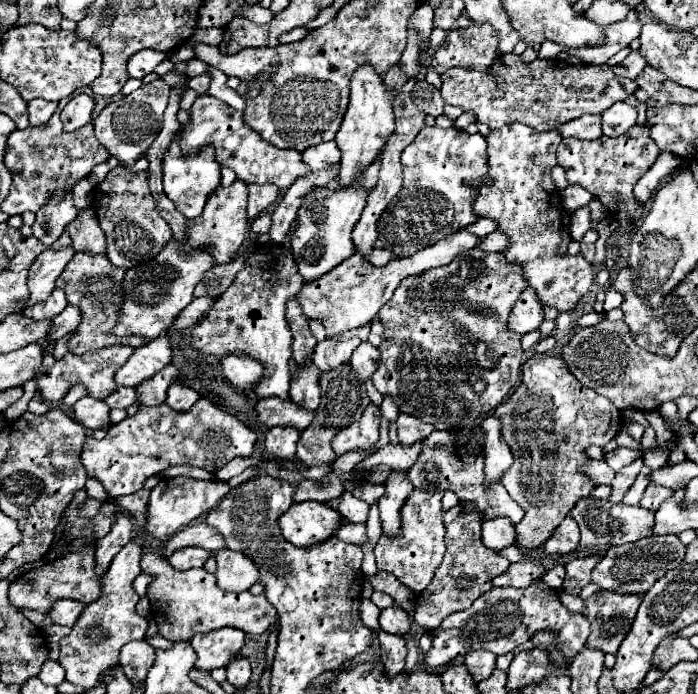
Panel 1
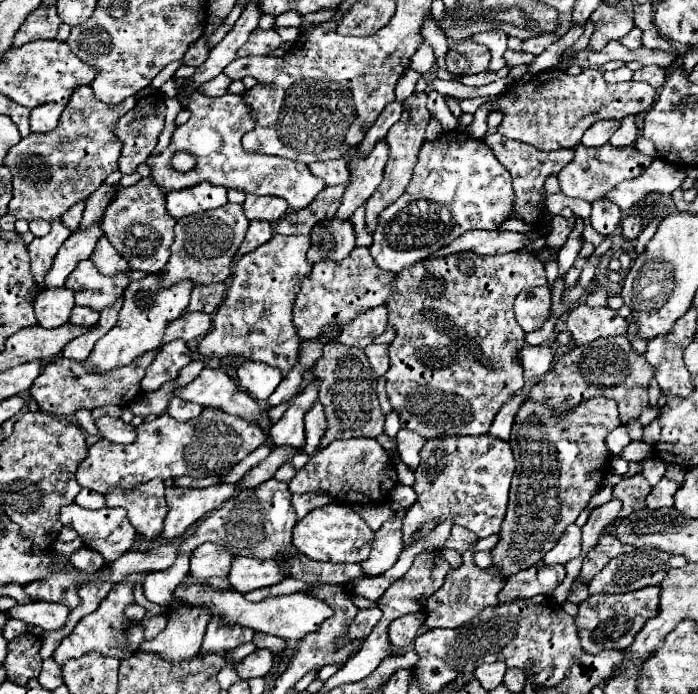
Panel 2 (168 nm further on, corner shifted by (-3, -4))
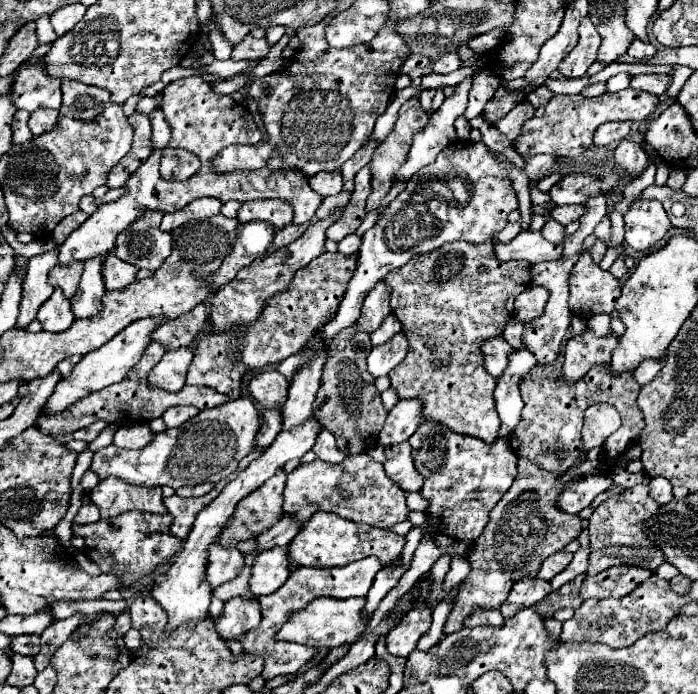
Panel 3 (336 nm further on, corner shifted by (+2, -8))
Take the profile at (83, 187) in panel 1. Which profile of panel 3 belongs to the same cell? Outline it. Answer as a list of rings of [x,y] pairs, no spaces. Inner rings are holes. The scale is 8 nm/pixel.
[[[75,212],[75,214],[63,218],[63,220],[55,226],[55,230],[53,230],[53,234],[51,234],[53,242],[55,242],[57,246],[61,246],[63,240],[67,240],[67,236],[69,236],[75,228],[79,228],[87,218],[89,218],[89,214],[85,214],[85,212]]]

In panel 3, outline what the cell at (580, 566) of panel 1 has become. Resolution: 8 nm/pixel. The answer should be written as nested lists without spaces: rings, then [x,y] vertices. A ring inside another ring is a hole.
[[[637,484],[623,494],[611,496],[609,500],[601,502],[593,516],[589,518],[589,536],[591,536],[591,552],[589,552],[589,570],[587,574],[599,574],[611,566],[639,566],[655,572],[663,562],[665,556],[661,548],[647,538],[645,522],[657,514],[659,502],[651,500],[649,486]]]

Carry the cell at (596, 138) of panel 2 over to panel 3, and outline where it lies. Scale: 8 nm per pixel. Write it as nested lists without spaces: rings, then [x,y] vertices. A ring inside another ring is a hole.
[[[607,122],[607,124],[601,124],[595,132],[595,138],[593,138],[593,144],[595,146],[607,146],[607,144],[617,144],[621,142],[629,130],[631,130],[631,124],[633,122]]]

